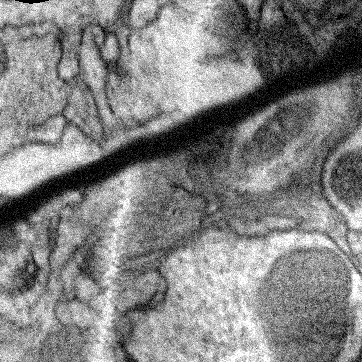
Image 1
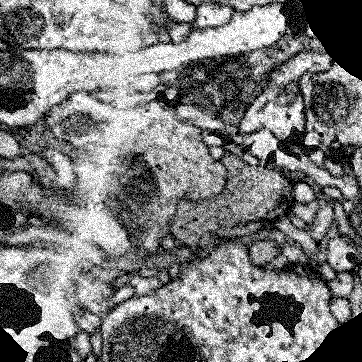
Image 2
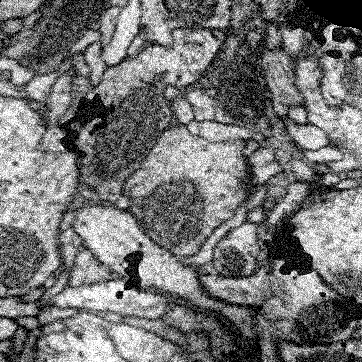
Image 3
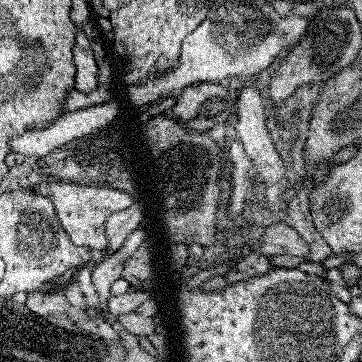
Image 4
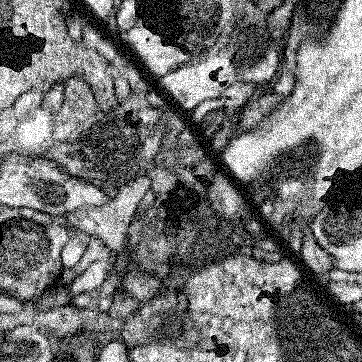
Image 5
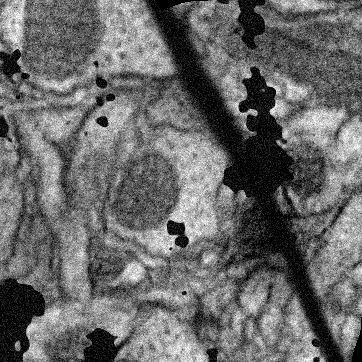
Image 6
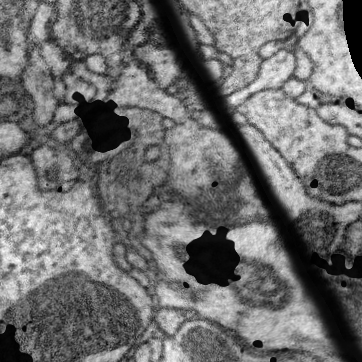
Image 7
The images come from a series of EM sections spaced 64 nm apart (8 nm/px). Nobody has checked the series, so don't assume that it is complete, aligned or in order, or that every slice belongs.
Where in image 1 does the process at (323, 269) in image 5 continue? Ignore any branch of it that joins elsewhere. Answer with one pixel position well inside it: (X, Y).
(320, 216)

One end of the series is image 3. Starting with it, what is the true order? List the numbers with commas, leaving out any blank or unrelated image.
3, 6, 4, 2, 1, 7, 5

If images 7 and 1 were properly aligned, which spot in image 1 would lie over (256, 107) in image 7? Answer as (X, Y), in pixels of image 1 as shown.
(123, 104)

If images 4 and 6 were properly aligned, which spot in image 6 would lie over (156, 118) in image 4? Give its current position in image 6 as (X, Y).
(161, 258)

